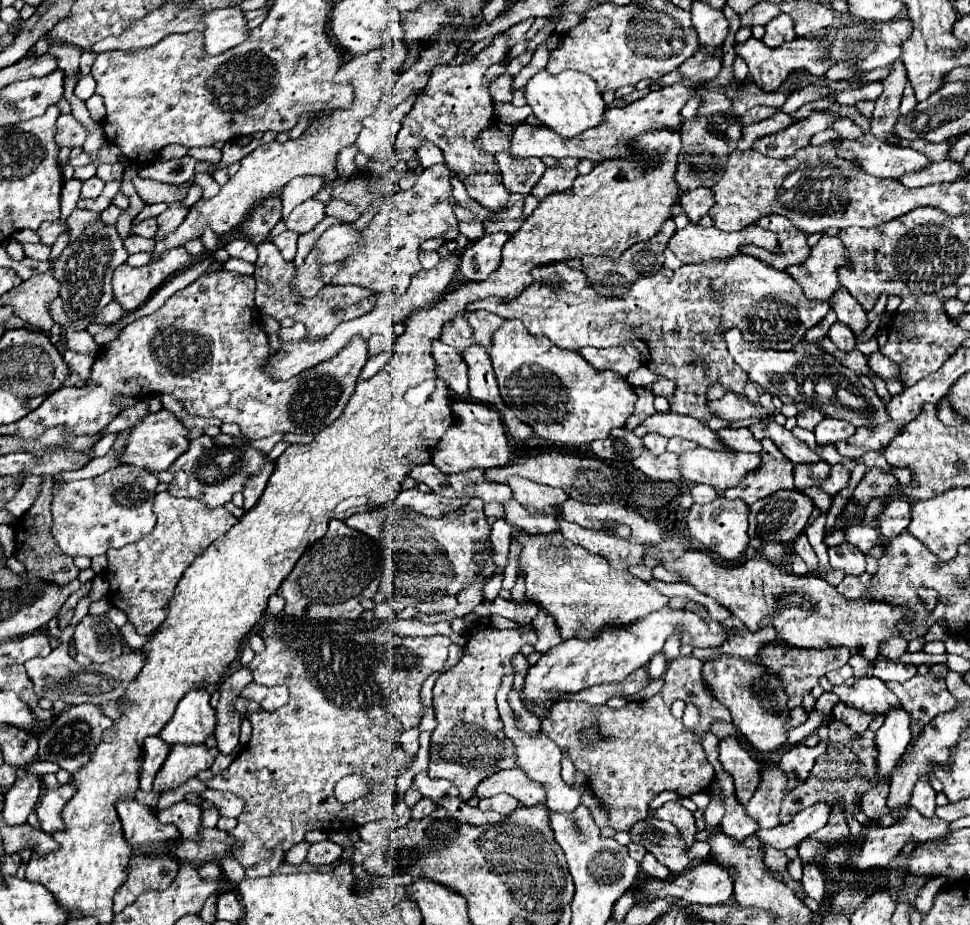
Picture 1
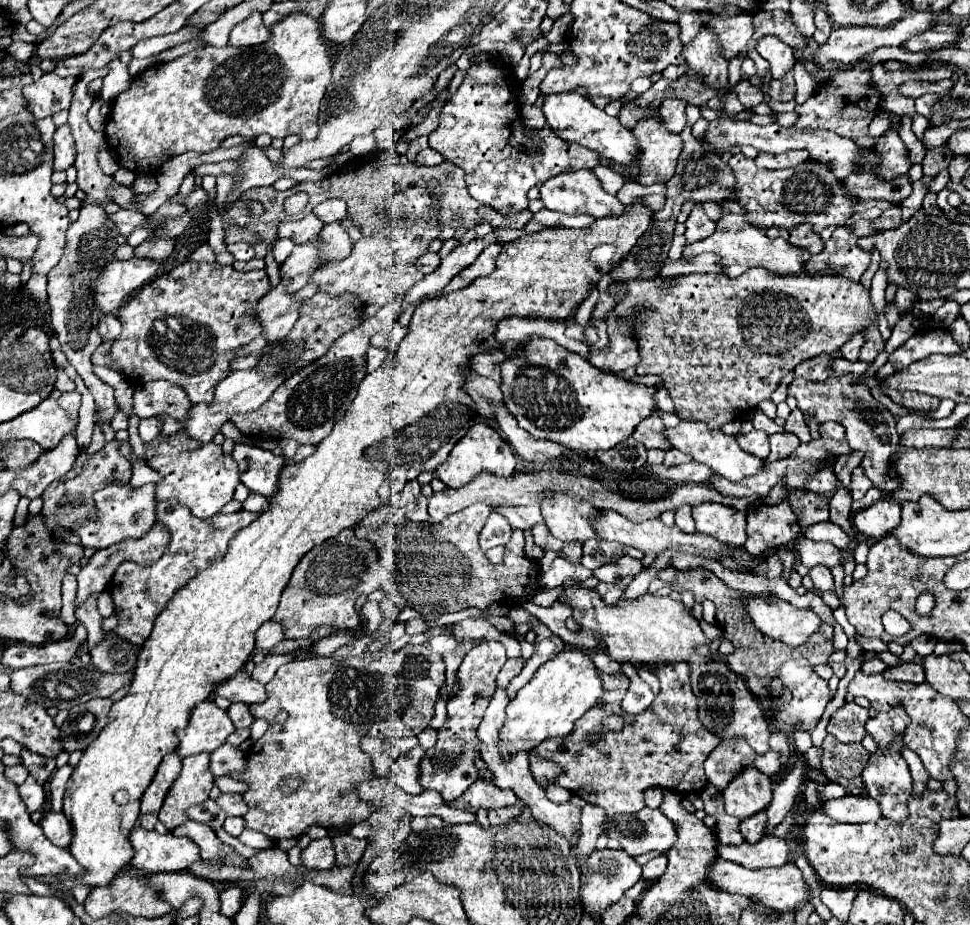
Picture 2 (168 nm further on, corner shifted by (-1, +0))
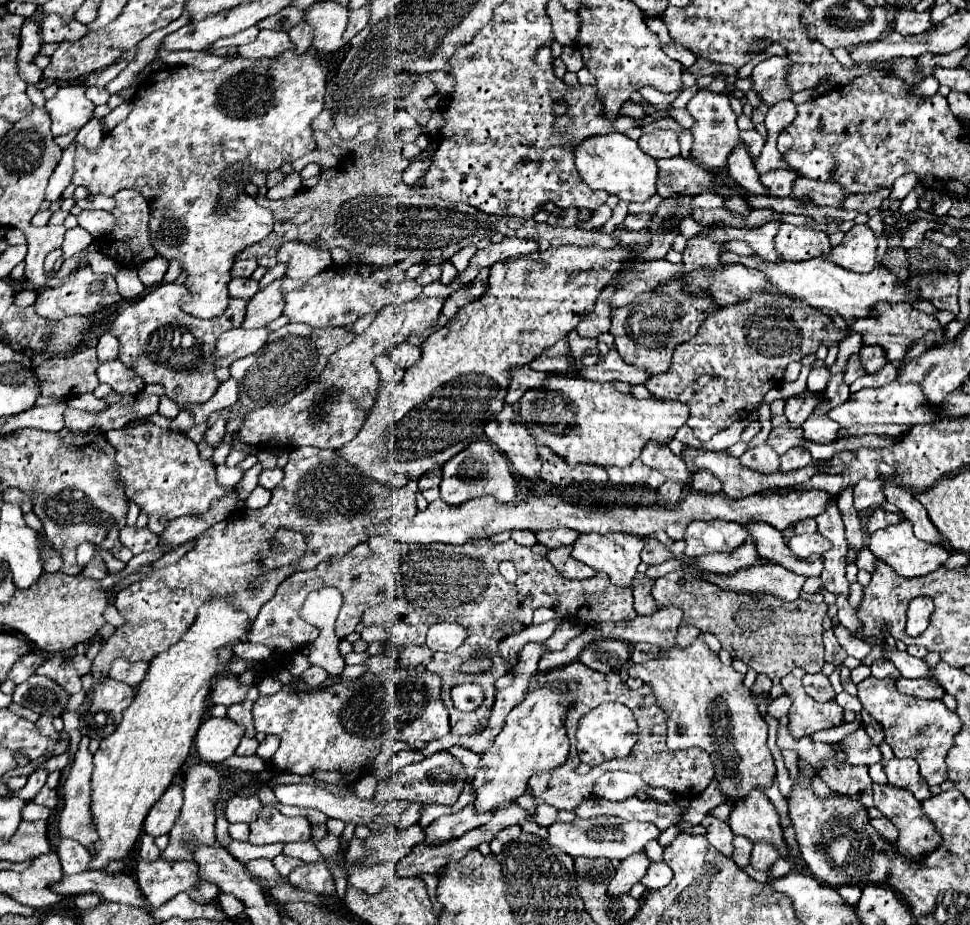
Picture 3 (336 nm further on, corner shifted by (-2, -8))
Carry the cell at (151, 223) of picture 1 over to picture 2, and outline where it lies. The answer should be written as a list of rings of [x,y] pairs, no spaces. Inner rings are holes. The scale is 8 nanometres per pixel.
[[[121,209],[121,211],[119,211],[117,215],[113,215],[111,219],[117,223],[117,227],[119,227],[119,231],[121,231],[121,235],[123,235],[125,239],[133,233],[135,227],[139,227],[143,221],[147,221],[147,217],[145,217],[143,213],[125,211],[125,209]]]

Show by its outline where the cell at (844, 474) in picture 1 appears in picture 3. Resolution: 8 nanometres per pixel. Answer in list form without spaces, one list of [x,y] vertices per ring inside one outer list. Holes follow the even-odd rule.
[[[862,479],[856,487],[854,487],[854,507],[856,511],[864,511],[864,509],[876,509],[886,501],[884,493],[882,493],[882,483],[878,479],[868,481]]]

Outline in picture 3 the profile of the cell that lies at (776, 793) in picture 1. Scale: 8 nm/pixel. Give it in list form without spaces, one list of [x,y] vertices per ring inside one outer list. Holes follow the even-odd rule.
[[[734,837],[732,861],[734,861],[740,869],[748,865],[748,861],[750,861],[750,849],[752,849],[752,843],[746,841],[746,837]]]

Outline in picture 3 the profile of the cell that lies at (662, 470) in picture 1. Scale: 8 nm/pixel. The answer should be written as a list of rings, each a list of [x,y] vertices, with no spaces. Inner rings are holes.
[[[698,471],[696,475],[692,475],[692,489],[700,493],[720,493],[722,483],[712,473]]]

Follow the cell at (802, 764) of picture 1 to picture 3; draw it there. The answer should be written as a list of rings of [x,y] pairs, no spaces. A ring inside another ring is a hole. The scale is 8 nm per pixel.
[[[756,843],[752,847],[752,853],[750,853],[750,865],[756,869],[756,871],[770,871],[770,867],[776,863],[778,859],[778,851],[774,845],[770,843]]]

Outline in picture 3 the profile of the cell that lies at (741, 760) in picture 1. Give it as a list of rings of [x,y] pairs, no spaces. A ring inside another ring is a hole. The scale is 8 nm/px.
[[[754,789],[748,797],[738,801],[738,805],[730,813],[728,825],[734,835],[742,835],[752,843],[770,841],[772,845],[778,845],[780,857],[790,859],[780,829],[780,817],[764,791]]]

